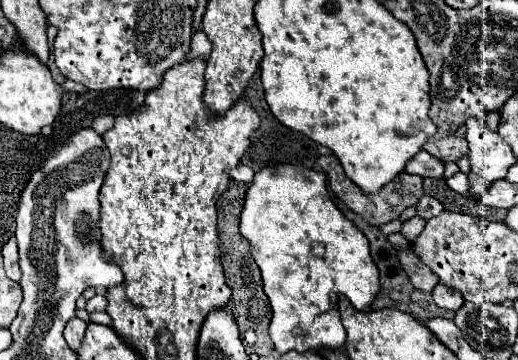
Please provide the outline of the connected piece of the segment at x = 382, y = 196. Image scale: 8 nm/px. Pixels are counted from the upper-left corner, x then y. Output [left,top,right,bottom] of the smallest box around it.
[318,155,424,227]

